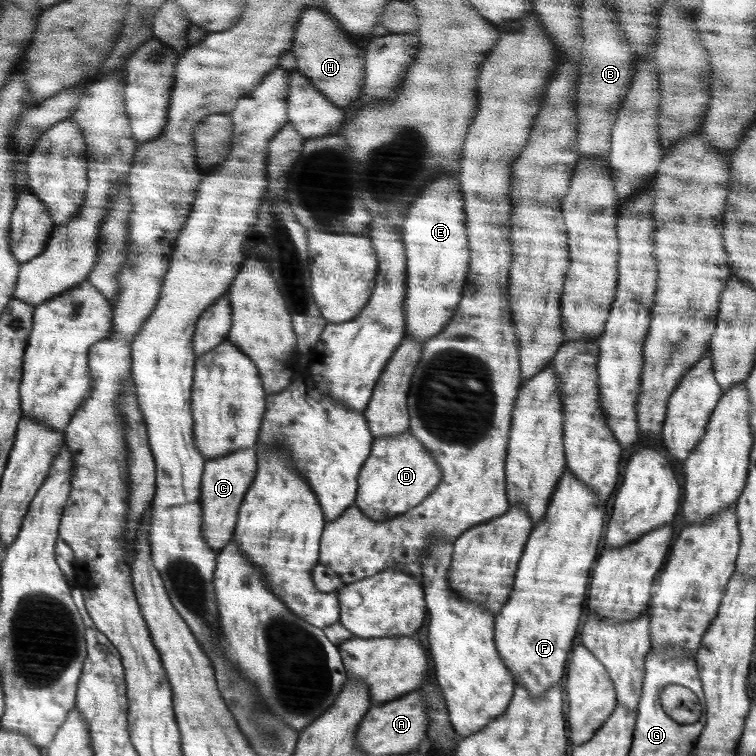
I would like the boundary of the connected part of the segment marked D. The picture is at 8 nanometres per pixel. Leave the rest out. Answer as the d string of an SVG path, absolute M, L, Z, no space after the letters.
M410 429L392 436L374 438L374 449L367 459L368 466L360 469L360 498L355 498L355 505L374 521L393 519L418 506L442 480L442 470L434 462L432 453Z

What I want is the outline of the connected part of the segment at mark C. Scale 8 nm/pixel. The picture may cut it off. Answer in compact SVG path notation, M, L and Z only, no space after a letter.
M253 448L236 450L233 453L207 461L207 470L203 478L204 534L208 545L212 545L218 554L222 553L228 541L234 538L236 522L244 495L252 485L257 471L257 452Z

